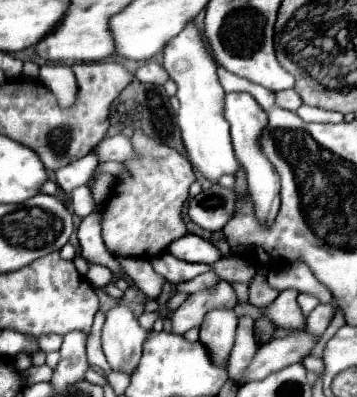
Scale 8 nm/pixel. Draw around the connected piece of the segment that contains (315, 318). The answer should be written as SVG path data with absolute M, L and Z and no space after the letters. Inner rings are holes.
M320 304L318 308L314 308L308 314L308 318L306 318L306 330L318 340L324 334L324 330L328 328L330 320L332 320L332 306Z

